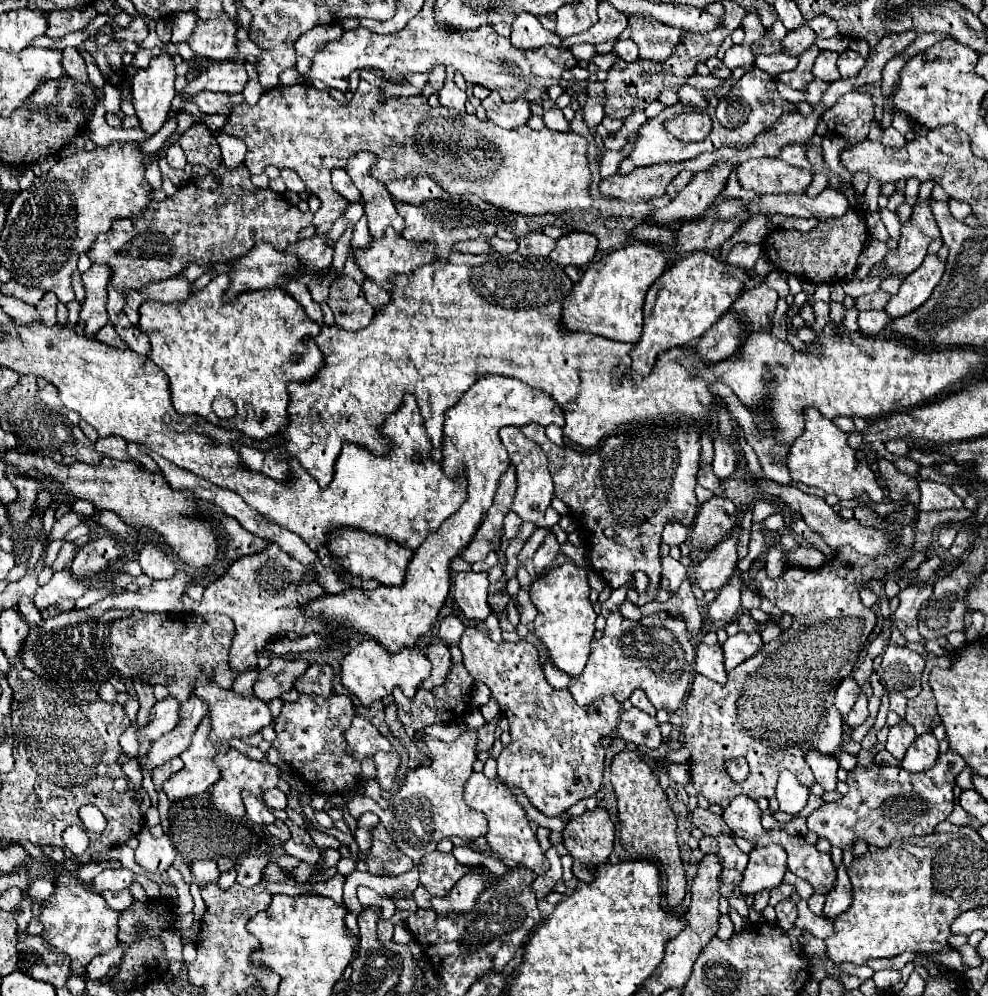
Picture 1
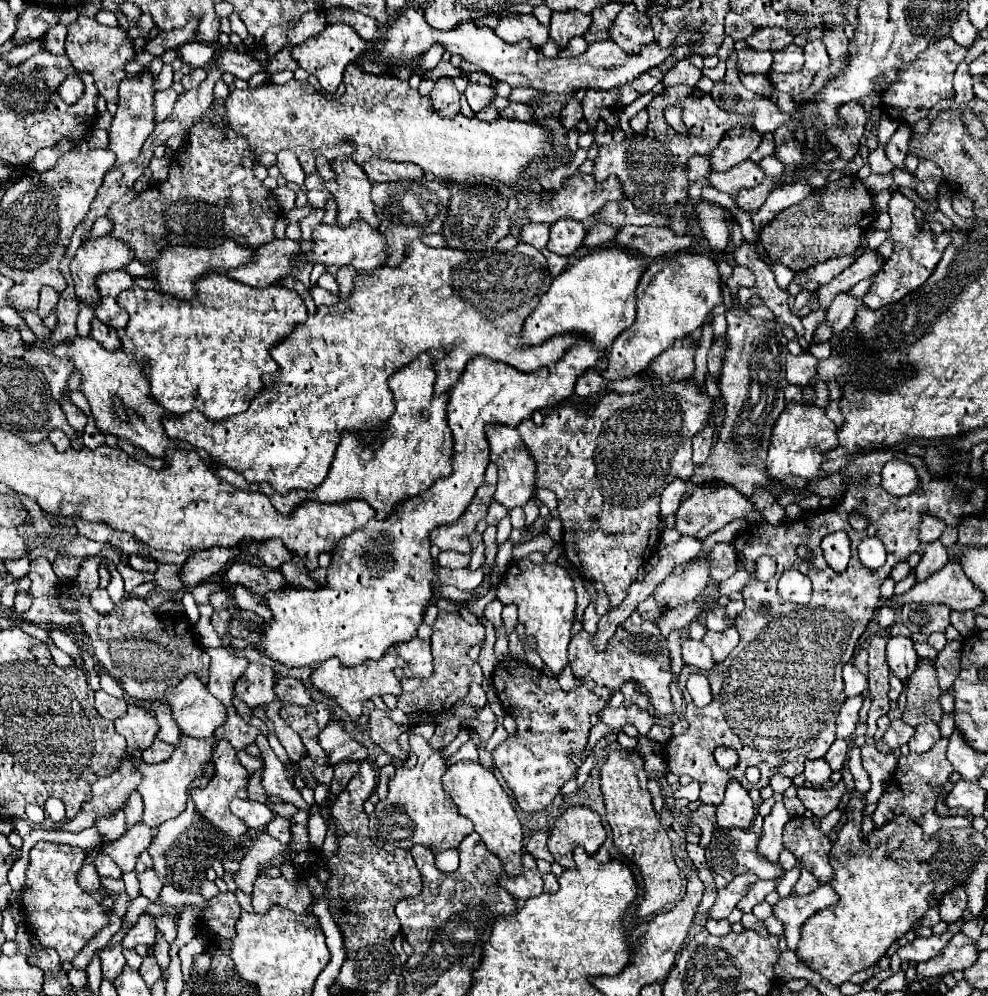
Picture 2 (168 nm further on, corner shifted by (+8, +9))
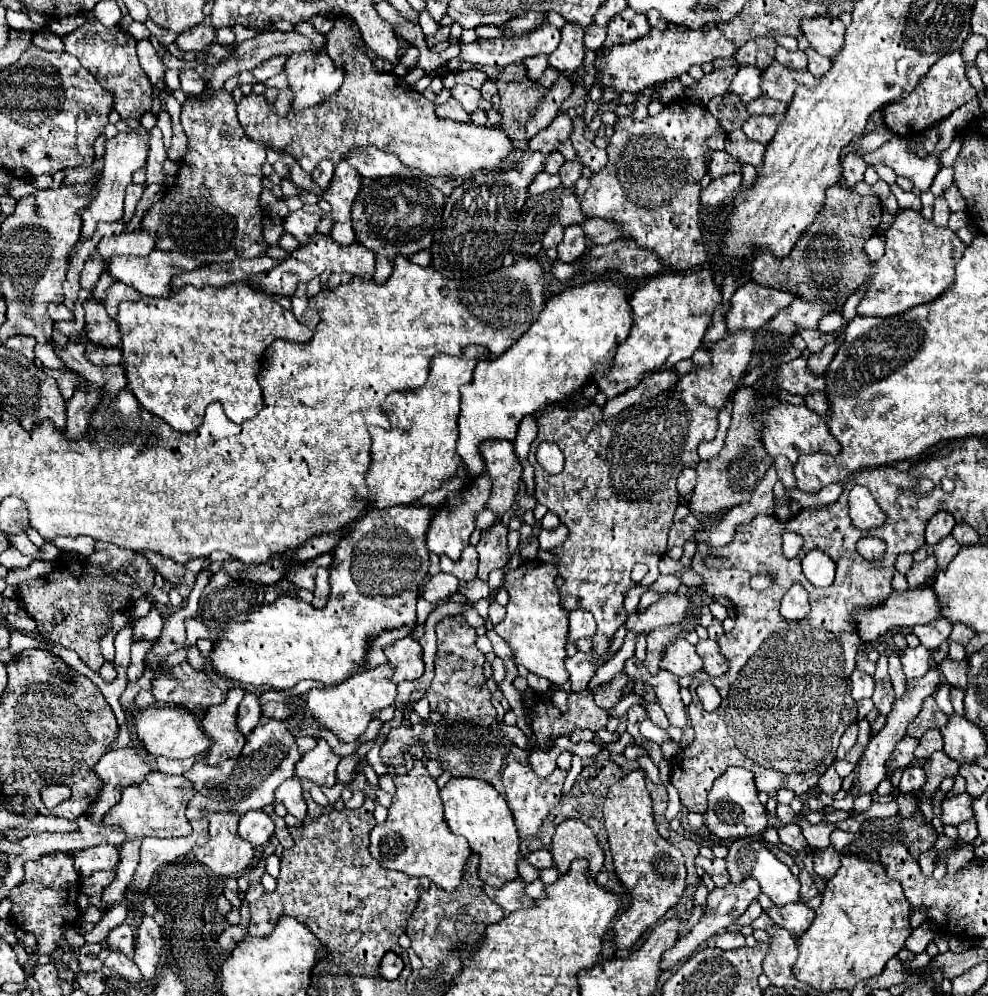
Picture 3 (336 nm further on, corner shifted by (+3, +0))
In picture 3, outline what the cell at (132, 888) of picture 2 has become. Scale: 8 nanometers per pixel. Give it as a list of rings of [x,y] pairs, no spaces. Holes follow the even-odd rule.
[[[143,916],[133,960],[139,966],[145,980],[155,978],[159,970],[159,956],[161,956],[161,926],[151,916]]]

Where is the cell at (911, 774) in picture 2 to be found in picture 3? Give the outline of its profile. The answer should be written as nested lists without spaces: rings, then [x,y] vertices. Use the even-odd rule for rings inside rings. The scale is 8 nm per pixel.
[[[935,752],[931,758],[927,758],[927,764],[923,766],[927,772],[927,782],[923,786],[925,796],[933,796],[933,790],[939,788],[941,780],[945,776],[957,776],[959,770],[959,762],[955,762],[953,758],[947,758],[945,752]]]

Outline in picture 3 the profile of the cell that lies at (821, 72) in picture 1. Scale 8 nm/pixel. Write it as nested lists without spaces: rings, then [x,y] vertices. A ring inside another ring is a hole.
[[[807,48],[805,54],[807,54],[807,60],[809,60],[807,70],[809,70],[815,78],[821,78],[821,76],[831,68],[831,60],[829,60],[827,56],[821,56],[821,54],[815,52],[813,48]]]

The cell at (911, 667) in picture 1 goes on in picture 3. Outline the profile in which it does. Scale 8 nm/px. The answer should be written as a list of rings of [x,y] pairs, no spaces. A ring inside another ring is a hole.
[[[925,646],[907,648],[901,654],[901,662],[907,678],[921,678],[931,668],[931,652]]]

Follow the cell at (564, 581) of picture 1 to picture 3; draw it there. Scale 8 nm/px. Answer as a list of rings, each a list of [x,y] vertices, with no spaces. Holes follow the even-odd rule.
[[[531,560],[505,574],[505,590],[509,592],[507,614],[494,630],[513,650],[515,664],[525,666],[529,672],[547,678],[551,684],[565,684],[569,674],[563,666],[565,644],[569,630],[569,614],[559,606],[559,592],[555,586],[557,570],[543,560]]]

